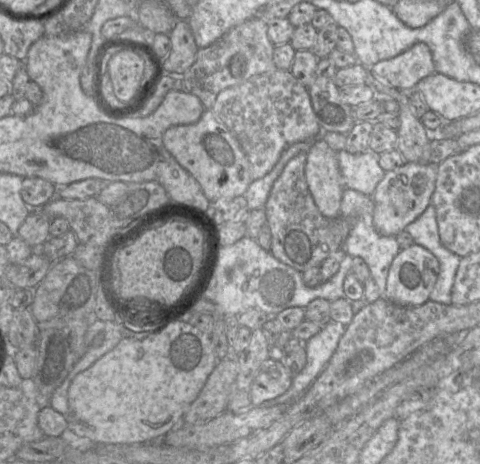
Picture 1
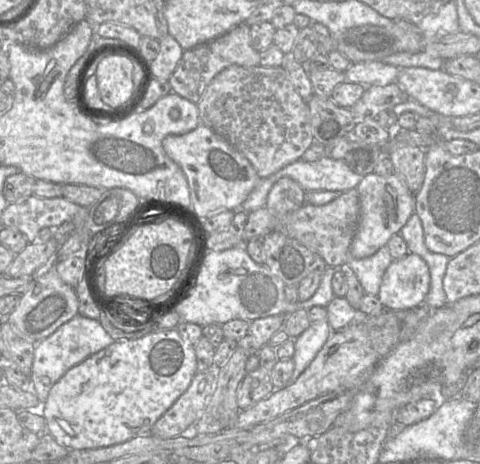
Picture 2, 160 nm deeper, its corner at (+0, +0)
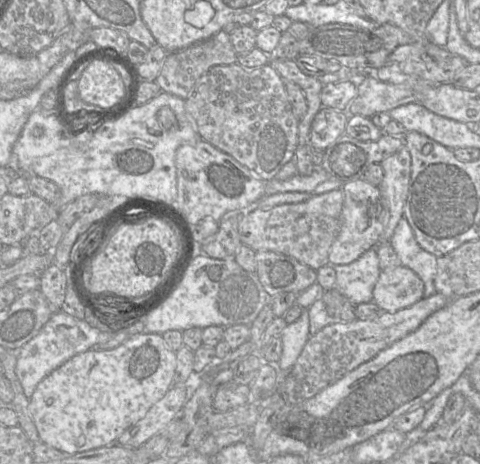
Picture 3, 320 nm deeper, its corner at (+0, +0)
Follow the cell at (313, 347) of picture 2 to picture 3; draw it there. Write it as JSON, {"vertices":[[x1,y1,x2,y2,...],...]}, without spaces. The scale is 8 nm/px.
{"vertices":[[302,308,300,317,288,324,281,333,282,354,278,361,280,372,290,372,309,337,308,309]]}

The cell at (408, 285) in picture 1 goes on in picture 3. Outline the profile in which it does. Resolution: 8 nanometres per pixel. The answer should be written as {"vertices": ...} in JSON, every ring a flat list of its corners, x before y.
{"vertices":[[398,265,381,271,373,290,373,302,383,312,397,312,423,298,424,284,411,269]]}

